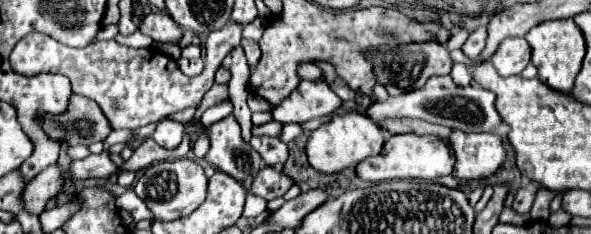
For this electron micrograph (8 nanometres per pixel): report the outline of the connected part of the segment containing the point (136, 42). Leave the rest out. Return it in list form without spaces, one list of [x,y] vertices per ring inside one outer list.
[[[135,31],[133,35],[117,35],[115,37],[115,41],[119,41],[119,43],[123,43],[123,45],[129,45],[129,47],[151,47],[151,43],[153,43],[153,39],[149,39],[149,37],[145,37],[141,31]]]

